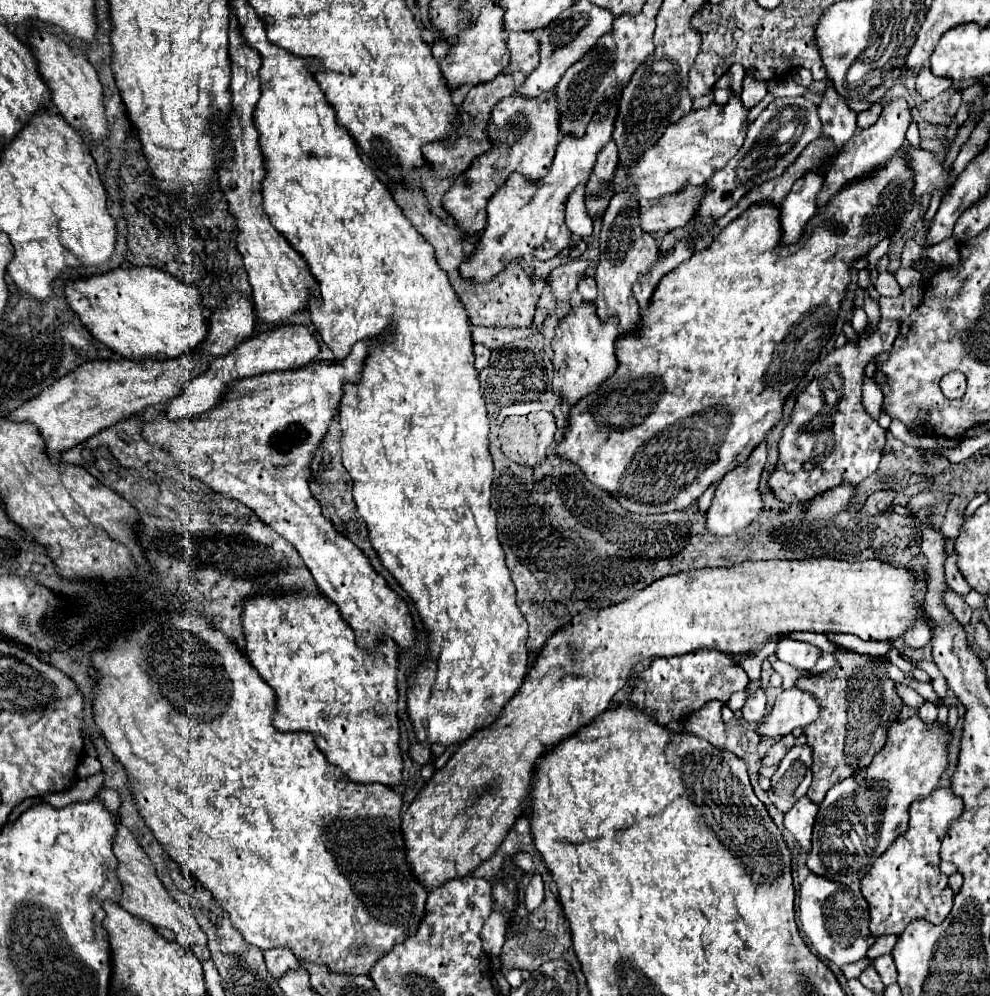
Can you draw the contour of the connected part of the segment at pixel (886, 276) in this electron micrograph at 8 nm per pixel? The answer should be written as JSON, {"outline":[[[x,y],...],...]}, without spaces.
{"outline":[[[881,272],[881,274],[877,276],[875,290],[877,290],[881,296],[889,296],[889,298],[897,298],[897,296],[903,294],[901,286],[899,286],[897,280],[895,280],[895,274],[891,274],[891,272]]]}

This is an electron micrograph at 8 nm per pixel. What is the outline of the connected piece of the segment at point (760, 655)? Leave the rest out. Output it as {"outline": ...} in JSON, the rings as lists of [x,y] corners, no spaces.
{"outline":[[[775,639],[767,642],[763,648],[753,652],[744,660],[738,662],[738,664],[747,672],[749,678],[753,682],[758,681],[761,678],[762,662],[769,656],[769,654],[775,653],[779,641],[779,639]]]}

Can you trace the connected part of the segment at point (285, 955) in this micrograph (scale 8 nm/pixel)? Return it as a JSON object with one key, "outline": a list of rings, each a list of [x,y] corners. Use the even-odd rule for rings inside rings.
{"outline":[[[287,948],[267,950],[265,952],[265,964],[267,964],[267,968],[275,980],[281,980],[281,976],[285,976],[285,972],[289,972],[289,970],[301,970],[303,968],[301,960],[297,960],[297,956],[293,952],[289,952]]]}

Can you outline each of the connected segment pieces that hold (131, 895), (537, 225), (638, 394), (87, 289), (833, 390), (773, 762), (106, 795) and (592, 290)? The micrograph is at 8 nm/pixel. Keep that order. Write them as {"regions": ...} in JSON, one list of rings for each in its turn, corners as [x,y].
{"regions":[[[[117,826],[117,834],[115,834],[115,844],[113,844],[113,852],[119,860],[119,880],[123,884],[123,896],[119,906],[127,912],[131,912],[135,918],[151,924],[153,928],[167,928],[171,932],[175,932],[177,942],[183,948],[191,948],[195,944],[199,946],[207,946],[207,938],[203,934],[203,930],[199,928],[195,916],[191,914],[191,910],[185,910],[177,900],[173,900],[169,896],[169,892],[165,890],[163,882],[157,878],[155,866],[151,862],[151,858],[145,854],[145,850],[141,848],[141,844],[137,842],[137,838],[123,826]]],[[[621,92],[615,94],[613,100],[603,100],[593,114],[593,120],[587,124],[585,136],[563,136],[549,174],[541,180],[527,180],[523,174],[513,172],[507,182],[497,188],[487,204],[487,226],[481,232],[477,244],[473,246],[471,254],[461,262],[459,276],[461,280],[469,280],[473,284],[489,282],[497,272],[505,268],[505,264],[519,260],[519,258],[537,258],[549,260],[555,258],[561,250],[569,248],[571,244],[571,230],[565,224],[565,206],[569,194],[579,186],[587,184],[593,172],[593,164],[597,160],[597,152],[605,144],[609,144],[613,134],[613,120],[617,118],[617,104]]],[[[899,152],[889,160],[889,168],[885,172],[877,172],[873,180],[857,180],[857,184],[847,184],[821,208],[805,226],[805,232],[795,244],[781,244],[781,210],[769,208],[769,204],[757,204],[757,208],[749,208],[749,212],[743,212],[737,220],[727,224],[721,234],[713,240],[711,248],[705,252],[693,254],[685,264],[679,264],[673,272],[669,272],[661,284],[657,286],[651,306],[647,310],[641,310],[643,316],[643,330],[635,336],[619,336],[617,338],[617,372],[601,384],[601,388],[585,398],[581,398],[573,408],[569,416],[569,430],[565,432],[563,442],[557,446],[557,454],[563,458],[569,458],[581,466],[585,476],[599,488],[607,490],[617,498],[617,502],[633,512],[633,514],[665,514],[673,510],[685,510],[687,506],[695,504],[697,498],[713,484],[719,482],[727,472],[743,464],[749,454],[765,440],[765,436],[781,422],[783,418],[783,406],[787,396],[799,386],[799,382],[807,376],[811,366],[819,360],[819,354],[827,346],[829,338],[833,336],[835,322],[841,310],[841,302],[847,294],[847,288],[851,284],[851,268],[857,260],[865,258],[871,248],[875,248],[881,240],[889,240],[899,226],[905,214],[915,206],[913,198],[913,168],[909,164],[909,154]]],[[[117,268],[103,276],[91,276],[87,280],[69,282],[65,288],[67,302],[79,314],[81,322],[91,330],[91,334],[107,344],[111,350],[123,354],[131,360],[169,360],[195,350],[201,340],[209,334],[209,324],[203,314],[203,294],[171,274],[157,268]]],[[[881,318],[879,330],[873,334],[863,332],[859,346],[847,344],[845,348],[833,350],[821,360],[813,382],[797,396],[795,412],[779,442],[777,468],[769,478],[771,490],[785,504],[805,504],[841,482],[859,486],[863,478],[877,470],[885,446],[885,430],[863,408],[863,370],[873,356],[893,346],[897,328],[899,322]]],[[[793,734],[783,736],[777,744],[773,744],[773,746],[767,750],[767,754],[765,754],[765,758],[763,758],[763,764],[765,764],[765,766],[777,766],[793,744],[795,744],[795,736],[793,736]]],[[[103,788],[97,796],[103,800],[103,804],[105,804],[107,810],[111,810],[111,812],[119,810],[119,806],[121,806],[121,794],[119,792],[109,790],[109,788]]],[[[591,276],[583,278],[577,290],[581,292],[583,302],[587,302],[587,304],[593,304],[593,302],[595,302],[595,298],[597,298],[597,286],[595,286],[595,280],[593,280]]]]}

